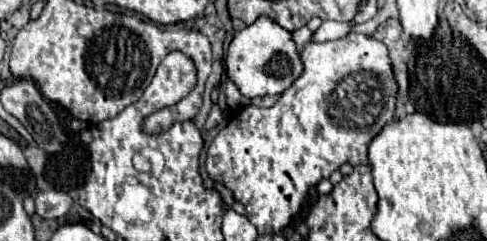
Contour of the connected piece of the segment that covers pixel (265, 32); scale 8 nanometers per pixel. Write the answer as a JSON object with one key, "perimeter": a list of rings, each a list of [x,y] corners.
{"perimeter":[[[261,16],[257,22],[235,34],[227,50],[225,66],[227,66],[227,76],[235,82],[239,92],[249,100],[257,96],[285,92],[303,70],[295,42],[291,40],[291,32],[283,30],[267,16]]]}

